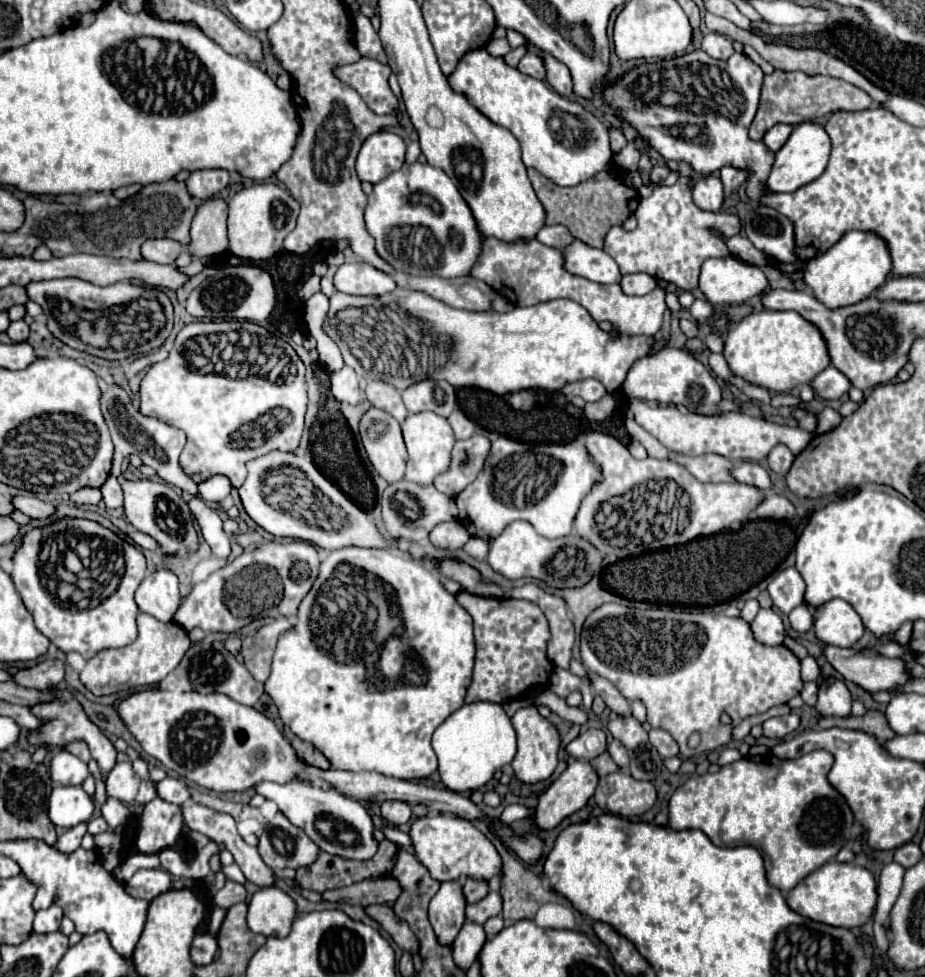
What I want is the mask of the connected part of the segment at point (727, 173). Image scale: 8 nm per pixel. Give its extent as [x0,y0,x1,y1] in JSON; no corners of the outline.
[720,166,748,198]

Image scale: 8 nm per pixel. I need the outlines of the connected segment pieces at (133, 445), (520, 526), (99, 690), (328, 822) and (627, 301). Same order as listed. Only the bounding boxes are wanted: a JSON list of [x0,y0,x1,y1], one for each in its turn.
[[102,384,198,494],[488,520,602,588],[80,612,190,696],[254,780,378,860],[468,240,666,336]]

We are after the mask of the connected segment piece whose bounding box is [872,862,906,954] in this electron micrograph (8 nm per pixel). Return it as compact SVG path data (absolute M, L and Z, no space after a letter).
M890 862L882 868L882 874L878 878L878 904L872 928L874 928L874 944L882 954L886 954L888 948L888 934L884 924L888 922L888 914L902 890L904 872L906 872L904 866L900 866L898 862Z

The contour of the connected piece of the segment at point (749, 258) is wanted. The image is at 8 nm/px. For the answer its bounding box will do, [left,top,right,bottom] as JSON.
[726,236,768,266]

